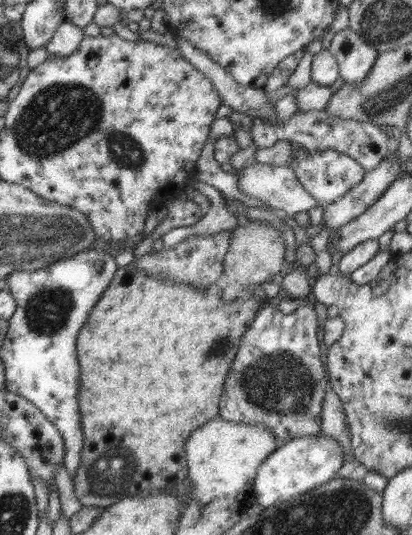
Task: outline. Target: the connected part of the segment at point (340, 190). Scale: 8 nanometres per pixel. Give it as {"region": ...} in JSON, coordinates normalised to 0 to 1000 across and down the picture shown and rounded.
{"region":[[[733,277],[714,282],[716,293],[701,310],[718,323],[733,348],[772,376],[772,383],[801,381],[833,368],[854,350],[876,342],[888,318],[862,297],[823,282],[745,282]]]}

